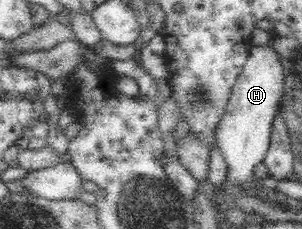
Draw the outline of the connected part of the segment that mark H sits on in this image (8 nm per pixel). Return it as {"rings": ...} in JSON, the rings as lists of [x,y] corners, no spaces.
{"rings":[[[271,42],[265,46],[251,44],[242,72],[232,86],[228,108],[218,124],[216,132],[218,150],[230,165],[230,175],[225,184],[238,184],[253,177],[253,168],[260,164],[270,147],[270,136],[274,128],[274,118],[280,110],[280,100],[284,98],[284,67],[280,53]]]}

